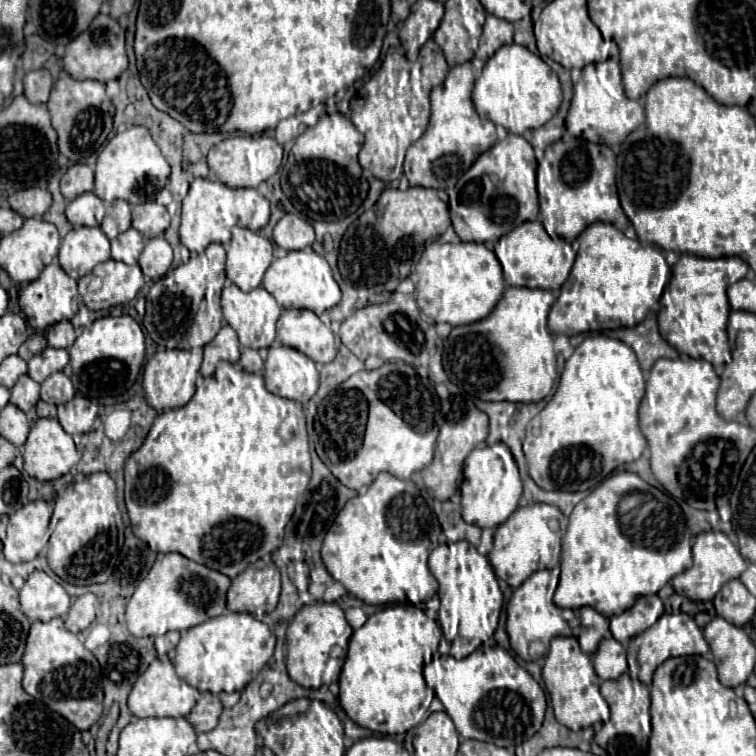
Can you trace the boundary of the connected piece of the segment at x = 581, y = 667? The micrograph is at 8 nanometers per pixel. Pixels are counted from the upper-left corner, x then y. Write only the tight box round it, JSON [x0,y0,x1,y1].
[543,637,609,731]

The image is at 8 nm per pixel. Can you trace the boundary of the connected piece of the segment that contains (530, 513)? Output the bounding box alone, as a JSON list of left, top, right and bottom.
[487,502,569,587]

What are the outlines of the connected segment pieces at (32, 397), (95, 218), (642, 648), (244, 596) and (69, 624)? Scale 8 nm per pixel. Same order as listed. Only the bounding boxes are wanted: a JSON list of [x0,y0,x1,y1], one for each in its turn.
[[11,375,41,411],[65,193,105,227],[627,613,709,685],[227,559,281,617],[65,593,99,633]]

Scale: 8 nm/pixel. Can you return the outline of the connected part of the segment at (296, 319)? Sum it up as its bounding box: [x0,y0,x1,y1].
[277,309,337,363]

